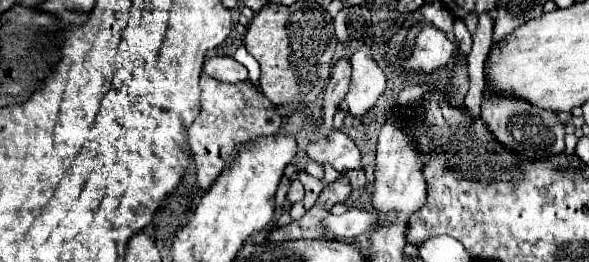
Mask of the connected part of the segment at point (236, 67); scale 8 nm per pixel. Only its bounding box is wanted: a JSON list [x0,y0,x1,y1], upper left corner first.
[204,57,248,83]

